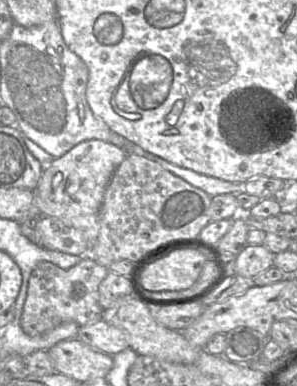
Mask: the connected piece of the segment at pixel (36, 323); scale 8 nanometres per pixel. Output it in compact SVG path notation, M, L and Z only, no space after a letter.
M89 254L81 256L82 260L69 269L62 269L51 262L37 264L28 282L27 297L21 316L21 327L29 336L37 336L64 322L75 322L80 326L102 320L103 308L99 303L99 286L109 273L109 269L95 261Z

